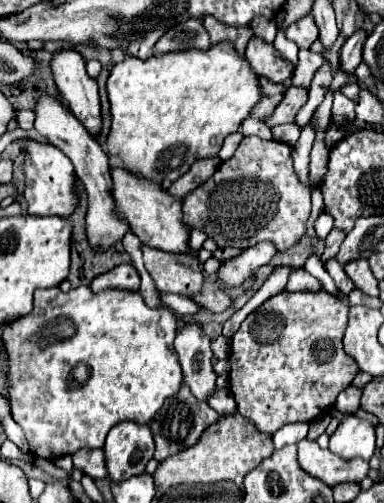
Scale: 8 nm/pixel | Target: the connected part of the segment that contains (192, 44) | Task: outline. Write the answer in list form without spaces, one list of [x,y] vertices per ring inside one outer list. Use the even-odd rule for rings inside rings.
[[[188,20],[184,24],[178,24],[174,28],[170,28],[170,32],[166,32],[166,36],[162,36],[162,40],[158,40],[158,44],[154,46],[154,54],[166,54],[166,52],[182,52],[182,50],[208,50],[210,38],[206,28],[202,26],[200,20]]]

